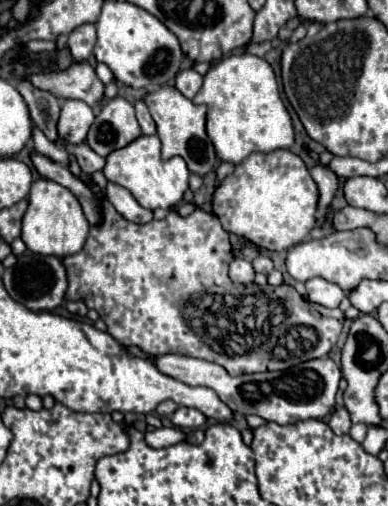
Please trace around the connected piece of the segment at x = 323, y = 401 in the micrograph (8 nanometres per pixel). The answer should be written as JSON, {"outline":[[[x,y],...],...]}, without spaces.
{"outline":[[[135,345],[125,347],[125,349],[127,349],[127,353],[131,353],[135,357],[153,359],[157,369],[169,377],[175,377],[187,385],[203,385],[203,387],[213,389],[217,393],[217,397],[233,413],[239,413],[239,415],[259,415],[265,421],[287,425],[287,423],[305,421],[305,419],[321,419],[335,409],[335,395],[337,395],[337,385],[341,379],[341,369],[329,357],[311,359],[311,361],[303,363],[303,369],[301,369],[301,375],[297,377],[297,381],[293,381],[293,377],[289,377],[287,381],[281,381],[281,373],[253,373],[253,375],[231,377],[221,365],[205,361],[205,359],[195,359],[195,357],[179,355],[179,353],[149,355]]]}

